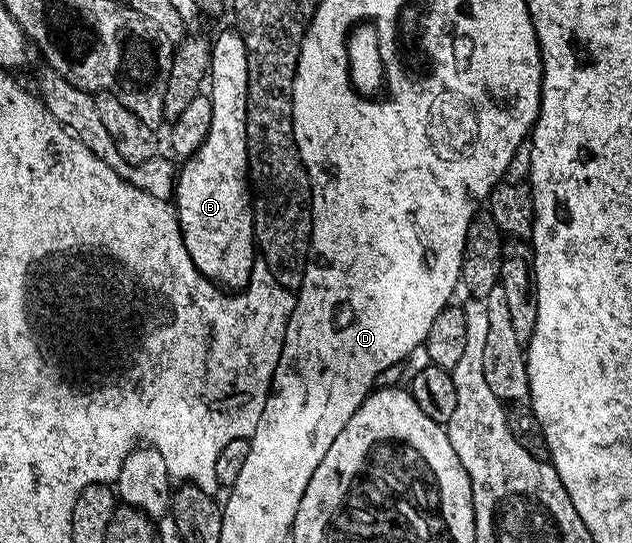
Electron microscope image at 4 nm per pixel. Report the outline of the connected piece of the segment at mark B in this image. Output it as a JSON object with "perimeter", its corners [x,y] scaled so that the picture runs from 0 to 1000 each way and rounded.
{"perimeter":[[[364,53],[339,66],[334,79],[331,175],[335,188],[335,228],[315,276],[297,289],[282,315],[274,378],[283,394],[290,448],[305,486],[348,529],[378,538],[397,512],[397,497],[407,481],[407,455],[400,357],[394,348],[391,311],[391,98],[388,74],[381,74],[377,53]]]}

